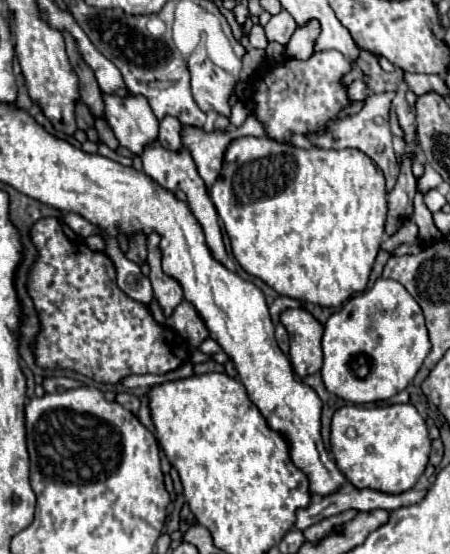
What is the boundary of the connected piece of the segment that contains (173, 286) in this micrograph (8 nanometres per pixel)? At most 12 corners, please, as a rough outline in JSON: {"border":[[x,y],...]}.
{"border":[[147,237],[153,293],[169,317],[183,301],[183,289],[163,273],[161,237]]}

